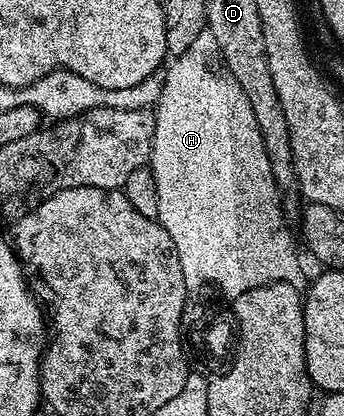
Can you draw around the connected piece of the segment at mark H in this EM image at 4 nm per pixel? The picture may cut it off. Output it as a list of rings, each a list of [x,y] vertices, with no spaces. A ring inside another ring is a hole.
[[[209,30],[202,31],[188,50],[184,50],[179,56],[173,57],[165,69],[164,90],[160,94],[154,114],[154,141],[150,151],[148,167],[156,180],[156,198],[158,199],[157,221],[164,230],[168,230],[168,238],[176,246],[176,254],[180,258],[180,270],[184,270],[184,282],[187,289],[206,288],[211,284],[218,292],[223,292],[227,298],[233,298],[251,292],[254,288],[262,288],[265,284],[297,281],[302,268],[298,265],[298,252],[294,249],[294,240],[290,237],[288,229],[282,225],[282,204],[278,201],[280,189],[274,183],[272,166],[268,162],[268,150],[264,146],[264,138],[260,134],[260,126],[256,126],[256,114],[252,114],[252,106],[244,90],[225,71],[216,69],[210,65],[209,52],[215,51],[214,39]]]

